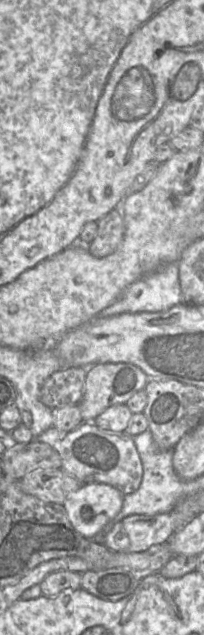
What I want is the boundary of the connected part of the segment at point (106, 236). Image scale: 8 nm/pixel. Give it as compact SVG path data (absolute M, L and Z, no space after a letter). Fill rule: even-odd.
M115 207L102 216L97 223L95 238L85 246L90 254L101 258L115 252L123 239L125 227L121 207Z

